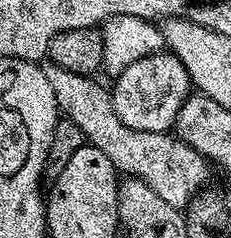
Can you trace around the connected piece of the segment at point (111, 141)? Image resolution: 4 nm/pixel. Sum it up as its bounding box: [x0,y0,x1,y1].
[41,61,212,209]

